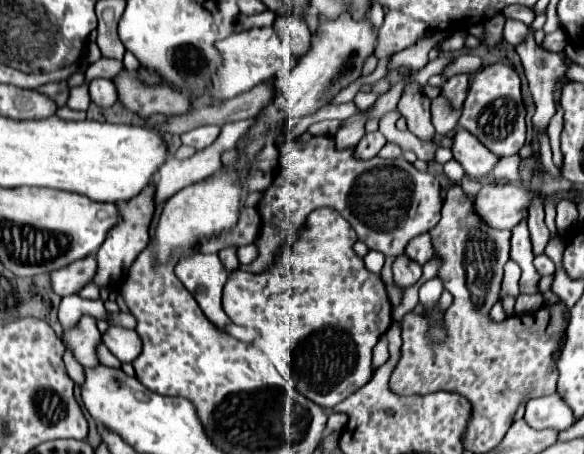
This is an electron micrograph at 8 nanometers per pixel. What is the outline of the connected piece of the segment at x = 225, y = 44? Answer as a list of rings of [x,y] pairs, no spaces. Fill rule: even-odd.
[[[273,26],[251,28],[251,30],[245,30],[245,32],[239,32],[239,34],[231,34],[229,38],[219,40],[215,46],[221,50],[223,66],[217,72],[213,96],[223,98],[223,100],[235,98],[241,92],[251,90],[253,86],[273,78],[283,68],[283,58],[279,56],[281,54],[279,52],[281,50],[281,38],[279,38],[277,30],[273,30]],[[261,46],[269,46],[269,48],[261,48]]]

